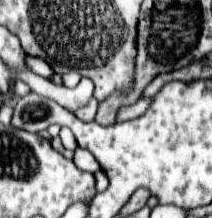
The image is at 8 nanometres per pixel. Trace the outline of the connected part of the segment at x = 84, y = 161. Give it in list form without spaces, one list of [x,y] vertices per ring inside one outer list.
[[[77,147],[75,149],[75,157],[73,157],[73,161],[77,163],[77,167],[81,169],[81,171],[89,171],[89,173],[97,173],[101,167],[99,167],[99,163],[97,163],[97,159],[93,157],[93,153],[91,151],[87,151],[87,149],[81,149],[81,147]]]

